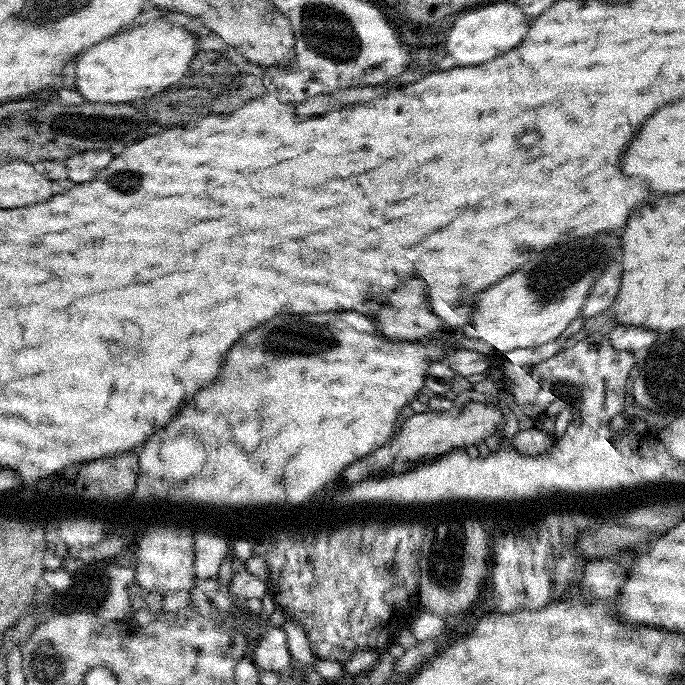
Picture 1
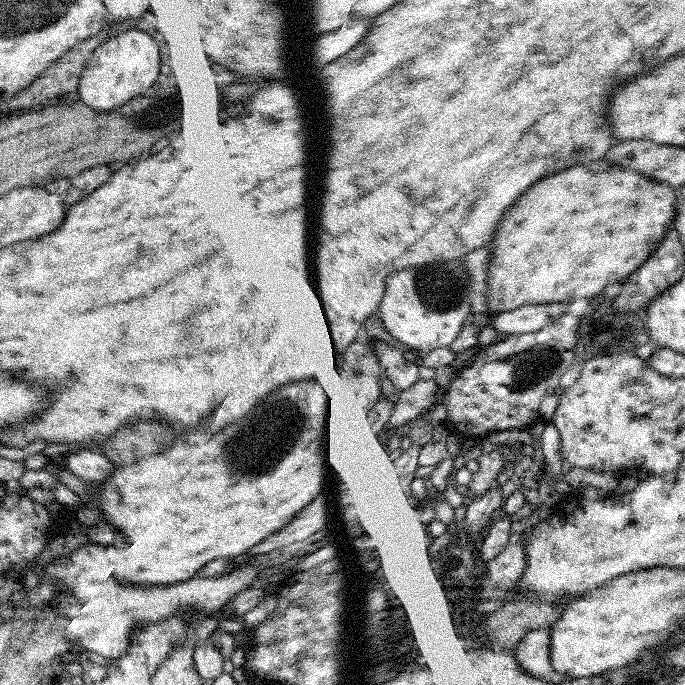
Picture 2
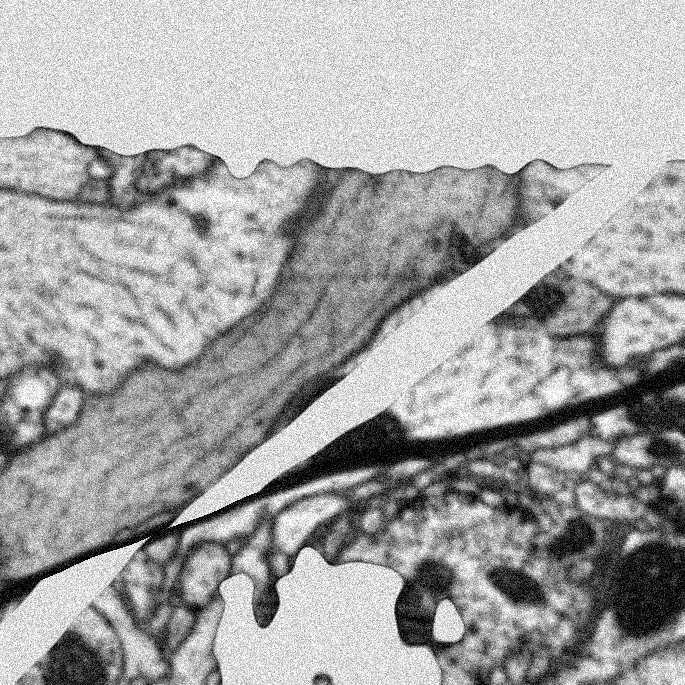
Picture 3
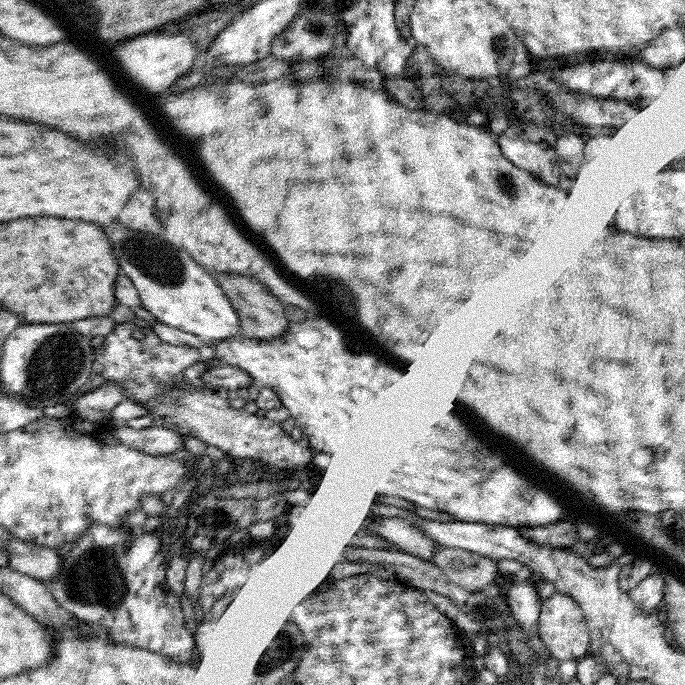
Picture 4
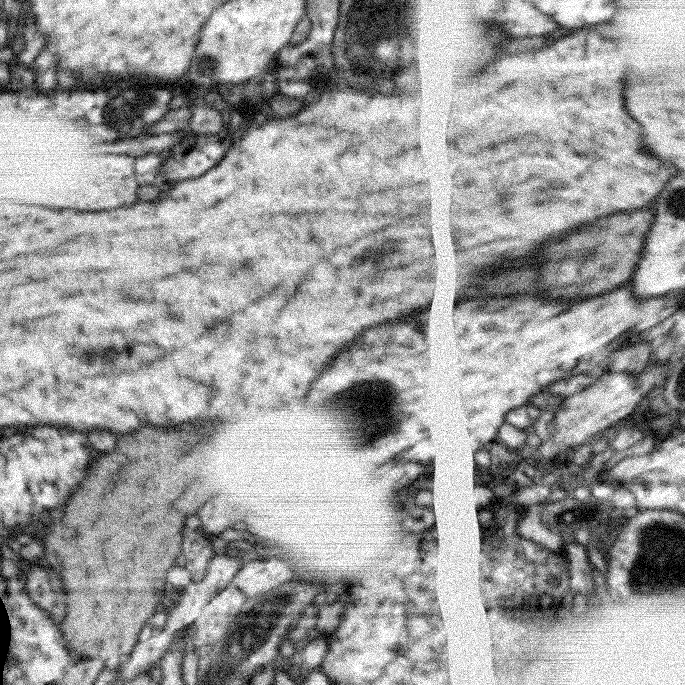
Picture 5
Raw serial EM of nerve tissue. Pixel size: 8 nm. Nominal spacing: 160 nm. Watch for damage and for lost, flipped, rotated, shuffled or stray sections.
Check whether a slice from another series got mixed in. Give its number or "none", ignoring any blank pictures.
none

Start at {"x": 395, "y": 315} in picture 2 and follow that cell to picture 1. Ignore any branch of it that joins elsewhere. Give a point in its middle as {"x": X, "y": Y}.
{"x": 526, "y": 310}

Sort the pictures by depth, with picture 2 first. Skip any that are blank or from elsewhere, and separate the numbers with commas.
2, 1, 4, 5, 3

